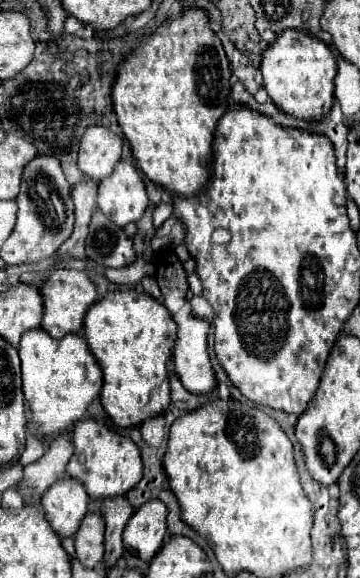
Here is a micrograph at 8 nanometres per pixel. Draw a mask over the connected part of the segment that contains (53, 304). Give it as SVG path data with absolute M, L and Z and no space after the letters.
M55 269L49 275L49 281L41 287L41 295L43 295L43 301L45 301L45 313L43 313L41 327L51 337L65 337L65 333L79 333L83 329L85 313L97 301L97 287L87 277L85 271Z

